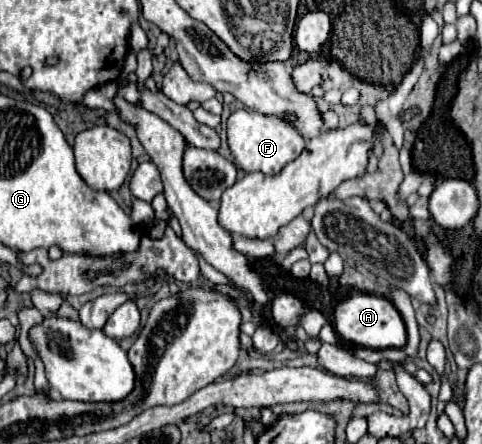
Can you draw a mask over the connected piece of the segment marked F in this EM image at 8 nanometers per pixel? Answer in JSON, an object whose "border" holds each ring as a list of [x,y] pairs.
{"border":[[[235,110],[227,118],[227,146],[241,170],[273,176],[279,174],[285,164],[293,162],[305,150],[305,140],[293,128],[293,122],[287,122],[281,116],[263,116],[253,110]]]}

